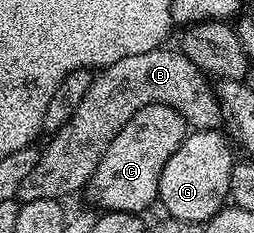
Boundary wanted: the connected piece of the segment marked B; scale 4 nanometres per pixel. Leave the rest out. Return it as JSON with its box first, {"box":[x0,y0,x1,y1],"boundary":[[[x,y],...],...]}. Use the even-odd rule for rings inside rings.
{"box":[18,45,225,203],"boundary":[[[164,45],[149,53],[121,57],[121,61],[102,68],[92,78],[89,93],[81,97],[81,105],[77,105],[73,117],[69,117],[67,124],[50,136],[51,144],[42,148],[33,173],[25,177],[18,194],[23,203],[34,199],[63,201],[66,195],[82,187],[84,190],[113,137],[117,137],[133,113],[145,109],[145,105],[164,103],[173,108],[191,129],[209,131],[218,128],[219,122],[224,122],[225,116],[212,80],[182,51],[170,51],[169,48]]]}

